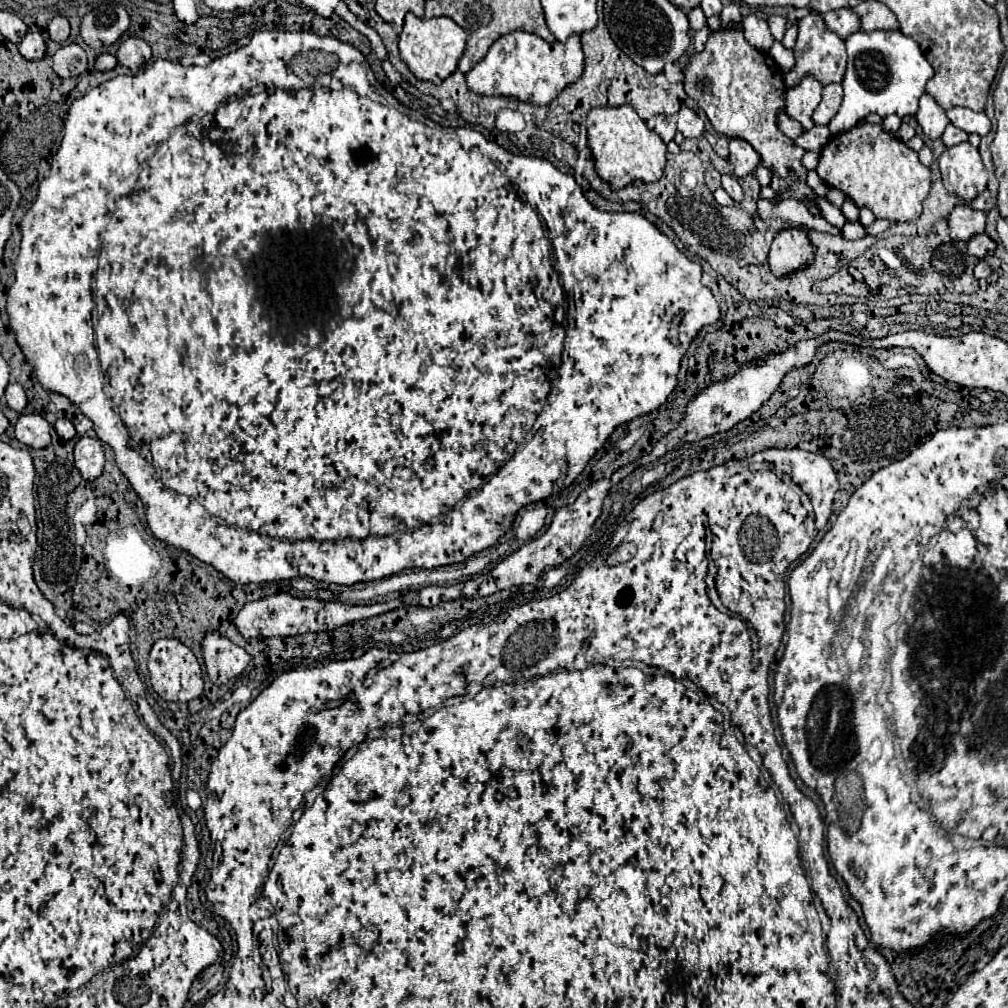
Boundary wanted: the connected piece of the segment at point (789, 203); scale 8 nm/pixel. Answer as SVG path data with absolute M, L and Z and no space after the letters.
M786 198L786 200L780 200L776 204L772 204L772 200L760 200L758 202L758 214L768 224L772 220L776 220L776 224L790 222L792 226L806 226L806 228L814 228L814 230L820 230L820 232L840 234L838 228L830 226L820 214L814 214L804 202L794 200L794 198Z

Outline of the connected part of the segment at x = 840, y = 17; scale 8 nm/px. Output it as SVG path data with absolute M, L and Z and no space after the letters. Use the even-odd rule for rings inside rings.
M840 8L840 10L832 10L828 14L822 14L824 16L824 22L830 30L834 30L840 38L848 38L852 36L854 32L860 30L860 16L850 10L850 8Z

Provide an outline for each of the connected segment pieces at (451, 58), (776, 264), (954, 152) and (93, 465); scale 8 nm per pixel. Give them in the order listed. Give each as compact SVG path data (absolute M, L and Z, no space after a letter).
M406 14L404 28L400 34L400 58L408 64L412 74L420 80L430 80L434 84L440 84L444 78L448 78L458 68L458 60L464 54L468 34L446 16L440 18L418 18L414 14Z
M788 228L778 232L770 250L770 268L776 276L798 270L812 262L812 246L804 228Z
M970 142L946 148L938 162L944 188L962 198L966 204L970 204L978 194L986 190L986 168L978 148L974 148Z
M82 436L74 448L74 464L84 480L98 478L104 468L104 452L100 440Z

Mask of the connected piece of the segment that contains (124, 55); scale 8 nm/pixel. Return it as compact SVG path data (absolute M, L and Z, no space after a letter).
M128 36L120 42L120 48L116 52L118 64L130 68L132 72L136 72L138 68L142 68L152 56L152 50L148 46L146 40L138 38L138 36Z

